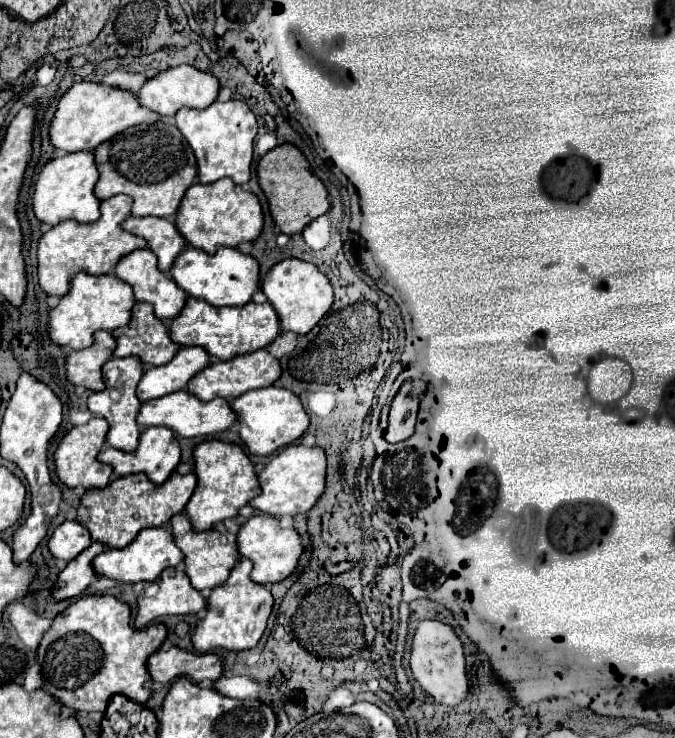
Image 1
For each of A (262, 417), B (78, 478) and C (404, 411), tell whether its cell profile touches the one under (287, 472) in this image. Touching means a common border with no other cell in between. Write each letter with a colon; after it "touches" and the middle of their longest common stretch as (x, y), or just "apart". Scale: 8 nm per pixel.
A: touches (283, 448)
B: apart
C: apart

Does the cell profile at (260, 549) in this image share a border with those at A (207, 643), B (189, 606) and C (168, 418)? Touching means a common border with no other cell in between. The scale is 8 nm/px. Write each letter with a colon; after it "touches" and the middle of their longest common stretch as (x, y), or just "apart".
A: touches (251, 570)
B: apart
C: apart

